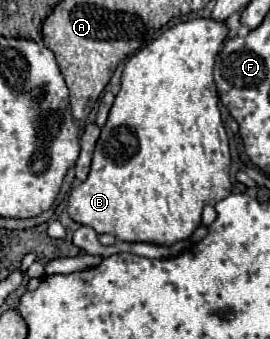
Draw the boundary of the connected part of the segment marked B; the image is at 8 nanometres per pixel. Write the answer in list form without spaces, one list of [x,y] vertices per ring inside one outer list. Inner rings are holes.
[[[210,17],[188,19],[188,21],[182,21],[174,27],[170,27],[168,31],[164,31],[156,41],[152,41],[148,47],[144,47],[142,51],[138,51],[136,55],[132,55],[126,61],[124,71],[122,71],[122,89],[114,99],[114,105],[110,109],[106,125],[102,127],[102,135],[96,143],[96,151],[92,157],[92,167],[90,167],[88,179],[82,181],[78,187],[74,187],[70,193],[68,215],[72,217],[72,221],[92,227],[98,235],[110,233],[116,239],[128,241],[128,243],[152,241],[152,243],[160,243],[160,245],[172,245],[172,243],[182,241],[192,235],[192,231],[200,225],[202,209],[206,205],[216,205],[218,201],[228,197],[228,193],[232,191],[230,177],[228,177],[230,175],[230,147],[228,147],[228,135],[222,125],[222,117],[220,117],[220,109],[218,109],[218,95],[216,95],[216,87],[214,87],[214,79],[212,79],[212,67],[214,67],[216,55],[224,43],[226,35],[228,35],[228,25],[224,21],[216,21]]]

